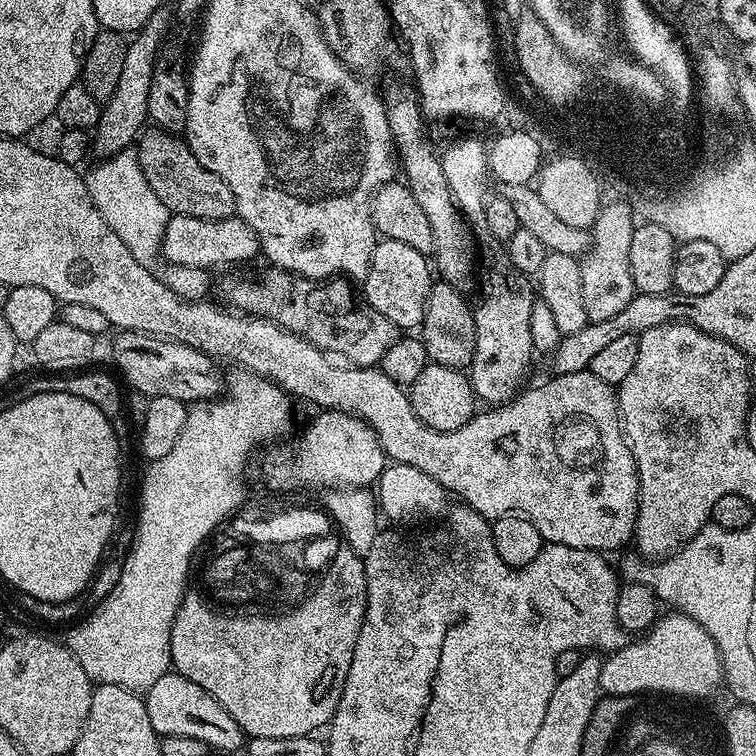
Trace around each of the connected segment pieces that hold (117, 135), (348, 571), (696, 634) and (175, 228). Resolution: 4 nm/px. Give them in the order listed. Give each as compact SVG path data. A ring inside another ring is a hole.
M168 6L159 8L154 10L154 14L150 14L150 18L141 26L139 32L128 40L118 86L114 89L114 94L110 94L110 98L103 101L100 117L90 136L90 148L95 155L97 152L97 157L117 156L119 152L131 149L137 143L142 129L149 123L150 78L154 78L154 62L165 39L164 31L171 24L174 24L173 9Z
M340 546L335 549L336 564L332 564L332 572L328 572L328 580L324 580L324 588L320 588L316 596L307 603L302 603L298 610L290 614L282 614L280 618L266 620L258 617L242 618L237 615L226 617L217 615L215 608L200 604L198 592L195 590L185 591L182 602L178 606L178 614L172 623L170 632L170 654L172 655L172 668L182 678L190 678L190 682L202 686L206 694L218 698L218 702L238 722L238 726L248 738L298 738L299 736L310 736L319 733L325 726L331 724L332 716L336 713L338 702L344 693L346 674L350 670L350 662L354 654L354 646L358 642L358 634L362 630L364 611L366 610L366 578L364 577L364 561L361 553L353 548Z
M675 610L669 613L669 616L661 615L647 632L611 653L603 661L600 675L600 690L603 695L636 698L639 697L639 692L661 692L658 694L664 698L685 696L688 700L704 700L722 688L720 651L714 638L710 638L710 634L706 634L706 630L698 626L698 622L694 622L684 613Z
M169 215L160 251L169 264L205 270L213 270L219 264L238 264L242 260L252 260L261 255L260 239L256 237L251 226L237 215L225 220Z

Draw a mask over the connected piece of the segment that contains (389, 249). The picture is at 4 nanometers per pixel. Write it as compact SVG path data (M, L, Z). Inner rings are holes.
M381 239L362 281L367 307L386 314L401 330L416 330L424 323L428 295L434 283L434 268L425 253L406 246L406 242ZM433 276L433 277L432 277ZM408 328L408 329L407 329ZM416 328L416 329L412 329Z

